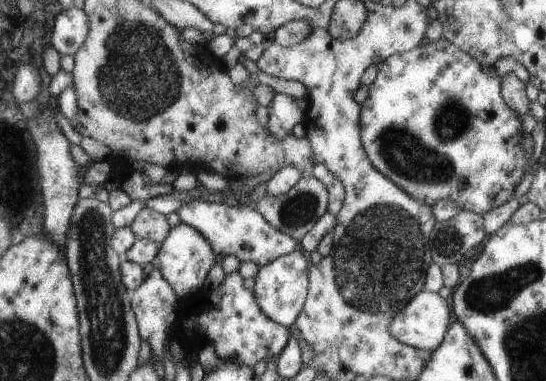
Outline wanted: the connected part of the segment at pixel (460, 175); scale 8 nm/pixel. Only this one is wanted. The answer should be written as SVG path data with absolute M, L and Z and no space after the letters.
M444 38L436 41L429 41L424 46L415 46L410 50L393 54L379 62L376 67L378 72L373 82L369 84L368 95L360 105L360 134L364 150L370 159L372 166L391 179L396 186L406 191L412 198L426 203L432 207L436 201L448 199L458 204L460 208L483 215L489 210L499 207L502 202L510 201L514 196L514 186L520 182L520 174L524 176L524 168L528 158L524 156L525 150L522 148L522 134L520 134L520 121L516 112L514 112L506 103L502 95L502 86L500 77L496 73L486 71L459 47L454 46Z

